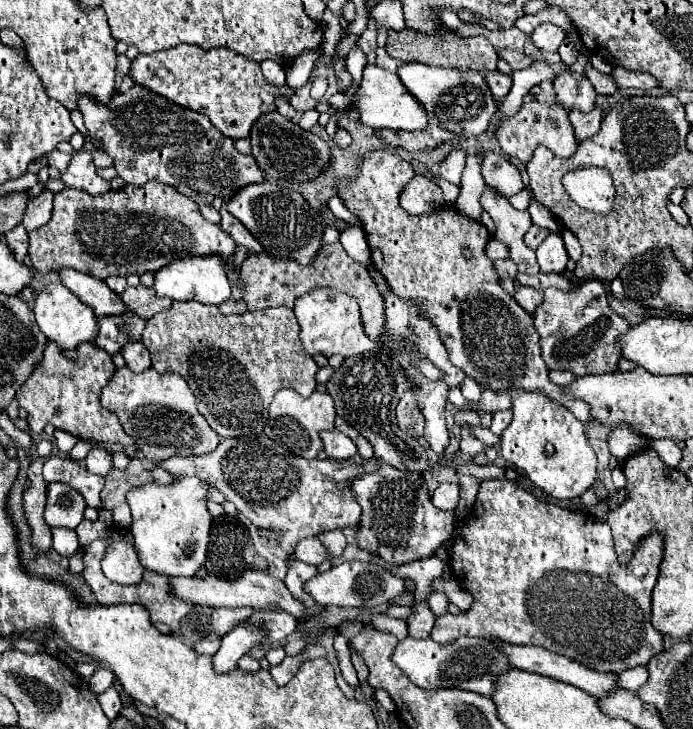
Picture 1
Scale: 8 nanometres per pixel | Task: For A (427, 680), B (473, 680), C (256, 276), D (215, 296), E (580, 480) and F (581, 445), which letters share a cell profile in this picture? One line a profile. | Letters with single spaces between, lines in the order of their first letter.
A B
C
D
E F

